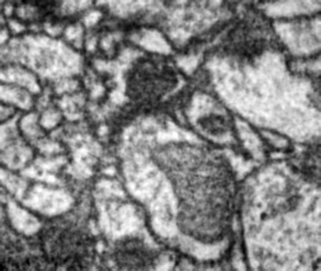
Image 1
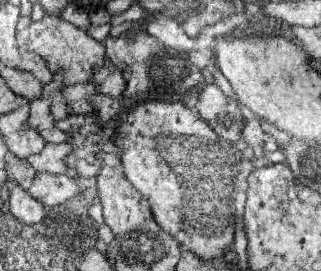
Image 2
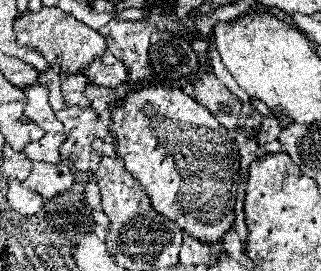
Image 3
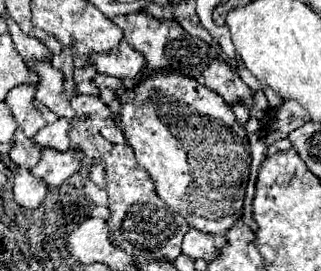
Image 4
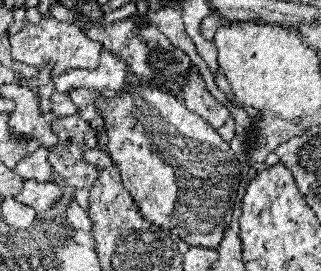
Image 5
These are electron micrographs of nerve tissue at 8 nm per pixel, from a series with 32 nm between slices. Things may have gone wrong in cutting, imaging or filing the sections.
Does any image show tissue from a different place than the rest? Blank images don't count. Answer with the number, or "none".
none

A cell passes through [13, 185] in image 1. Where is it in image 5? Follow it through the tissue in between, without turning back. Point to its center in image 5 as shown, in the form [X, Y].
[5, 184]

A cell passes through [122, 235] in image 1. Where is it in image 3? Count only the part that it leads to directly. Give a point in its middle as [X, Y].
[141, 240]

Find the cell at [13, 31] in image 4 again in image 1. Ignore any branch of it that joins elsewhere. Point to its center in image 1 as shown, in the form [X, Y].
[13, 96]

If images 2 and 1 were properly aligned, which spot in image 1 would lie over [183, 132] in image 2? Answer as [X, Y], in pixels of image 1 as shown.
[171, 139]

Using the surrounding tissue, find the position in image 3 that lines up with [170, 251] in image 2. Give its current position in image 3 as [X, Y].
[172, 240]

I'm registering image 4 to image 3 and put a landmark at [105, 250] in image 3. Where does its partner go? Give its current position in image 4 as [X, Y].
[108, 233]

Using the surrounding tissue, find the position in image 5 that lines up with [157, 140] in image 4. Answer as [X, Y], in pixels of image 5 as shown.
[146, 160]

